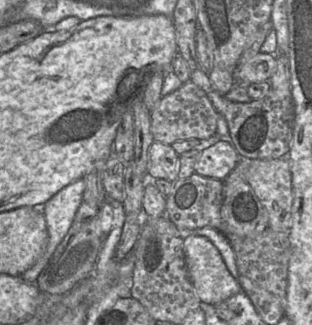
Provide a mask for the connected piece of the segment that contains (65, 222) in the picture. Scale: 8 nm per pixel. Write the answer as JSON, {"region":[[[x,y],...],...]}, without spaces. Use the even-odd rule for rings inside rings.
{"region":[[[85,176],[73,181],[58,191],[41,207],[46,220],[48,242],[40,259],[22,275],[22,279],[25,282],[35,282],[57,246],[67,235],[77,210],[83,201],[85,184]]]}

